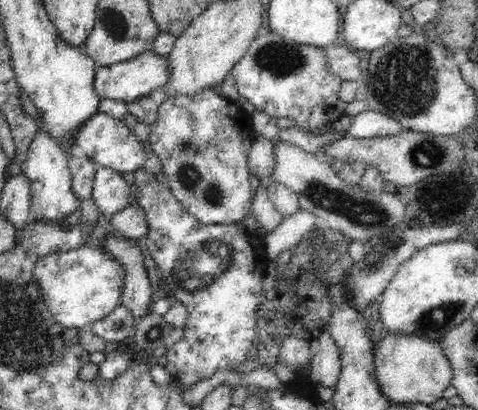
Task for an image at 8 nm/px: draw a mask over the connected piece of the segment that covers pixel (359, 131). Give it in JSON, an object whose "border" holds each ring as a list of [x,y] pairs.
{"border":[[[368,109],[353,115],[347,135],[352,138],[371,139],[395,135],[402,129],[402,125],[387,114]]]}

